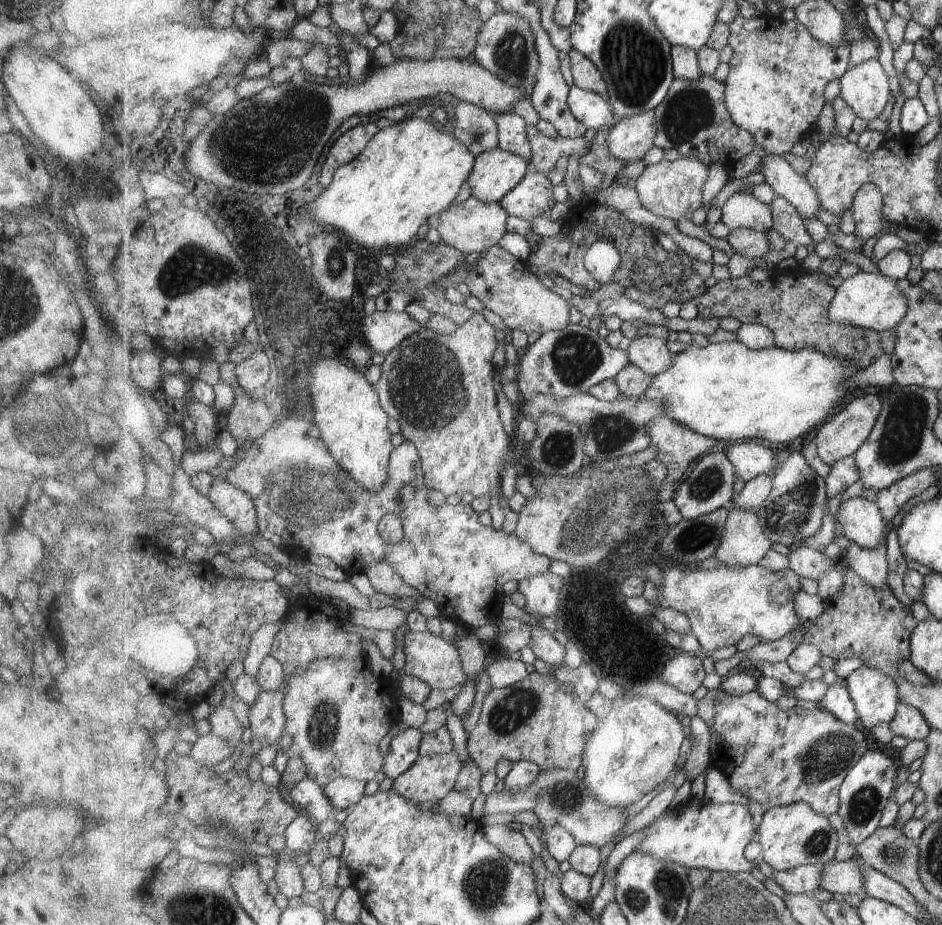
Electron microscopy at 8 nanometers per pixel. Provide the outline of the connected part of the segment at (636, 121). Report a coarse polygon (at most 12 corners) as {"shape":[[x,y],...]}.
{"shape":[[654,111],[620,120],[609,152],[643,160],[658,134]]}

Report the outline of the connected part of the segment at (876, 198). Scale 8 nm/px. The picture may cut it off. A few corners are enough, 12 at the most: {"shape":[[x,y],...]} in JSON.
{"shape":[[875,184],[856,193],[850,210],[862,240],[896,232]]}

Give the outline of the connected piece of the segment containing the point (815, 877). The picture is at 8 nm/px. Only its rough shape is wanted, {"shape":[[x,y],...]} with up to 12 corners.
{"shape":[[823,865],[773,871],[786,893],[813,895],[821,887]]}

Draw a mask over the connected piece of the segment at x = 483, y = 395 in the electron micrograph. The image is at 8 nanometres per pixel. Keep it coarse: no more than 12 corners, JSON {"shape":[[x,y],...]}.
{"shape":[[424,327],[374,387],[428,489],[491,497],[503,529],[497,328]]}

